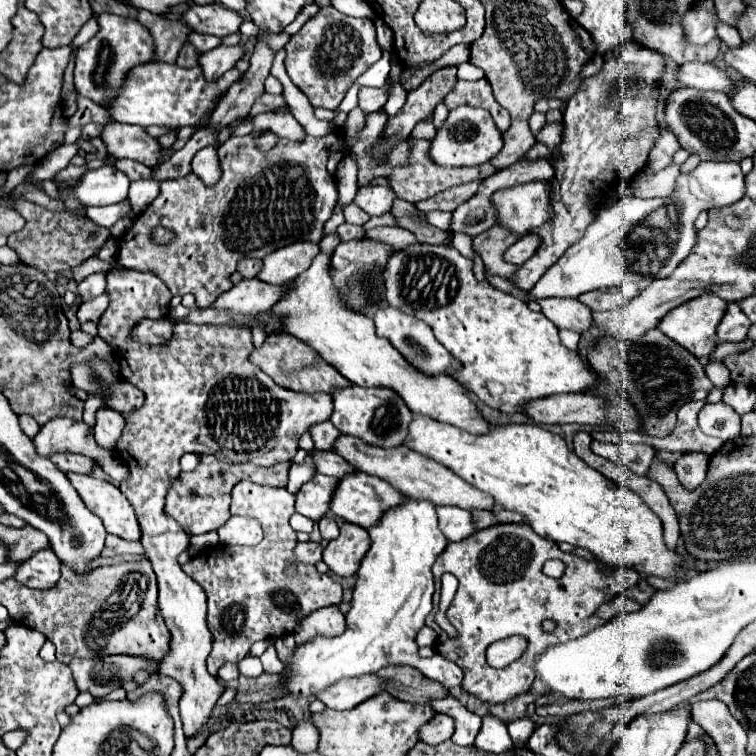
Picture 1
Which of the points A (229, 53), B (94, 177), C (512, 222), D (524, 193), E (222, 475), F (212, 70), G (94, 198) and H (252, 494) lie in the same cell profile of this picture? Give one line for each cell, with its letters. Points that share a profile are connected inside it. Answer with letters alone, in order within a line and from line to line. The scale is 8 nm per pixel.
A F
B G
C D
E
H

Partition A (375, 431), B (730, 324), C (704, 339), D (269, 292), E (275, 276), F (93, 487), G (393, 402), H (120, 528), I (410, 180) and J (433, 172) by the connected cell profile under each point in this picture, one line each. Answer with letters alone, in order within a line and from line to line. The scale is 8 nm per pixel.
A G
B
C
D
E
F H
I J

